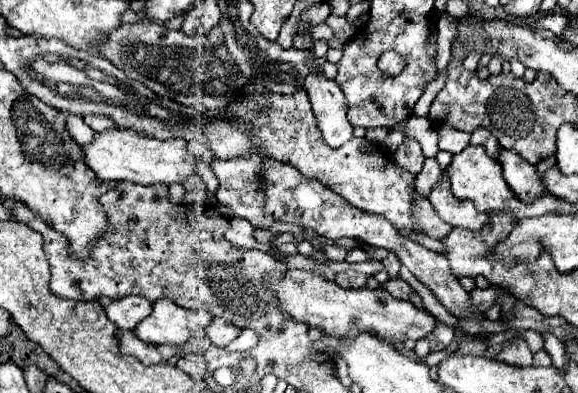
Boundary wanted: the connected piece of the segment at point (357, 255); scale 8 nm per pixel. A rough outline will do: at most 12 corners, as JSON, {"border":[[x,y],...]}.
{"border":[[362,248],[348,250],[346,262],[366,262],[374,260]]}

